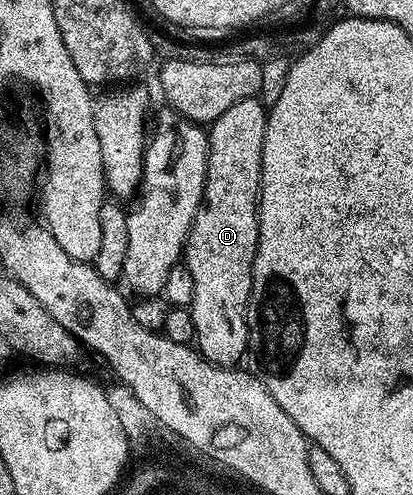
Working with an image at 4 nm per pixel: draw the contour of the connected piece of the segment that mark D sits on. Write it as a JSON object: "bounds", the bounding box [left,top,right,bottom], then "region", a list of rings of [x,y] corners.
{"bounds":[182,97,268,367],"region":[[[258,97],[246,98],[229,112],[221,112],[207,130],[207,179],[203,203],[191,225],[182,261],[193,272],[193,300],[189,307],[195,325],[195,342],[203,357],[215,366],[238,367],[249,350],[247,305],[251,299],[251,273],[259,243],[259,181],[265,144],[268,107]]]}

